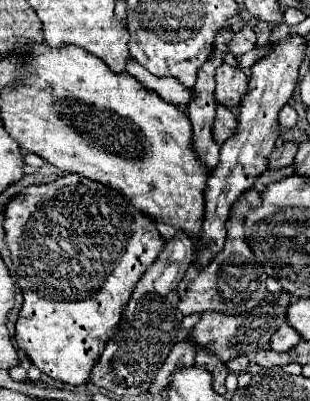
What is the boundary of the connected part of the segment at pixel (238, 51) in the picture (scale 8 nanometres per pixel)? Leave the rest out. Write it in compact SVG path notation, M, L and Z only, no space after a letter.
M252 17L250 21L246 21L246 25L242 27L242 31L238 31L232 37L232 41L228 45L228 49L230 49L232 55L242 55L242 53L248 53L248 51L254 49L254 45L256 45L256 31L254 29L256 29L258 21L260 21L258 17Z

